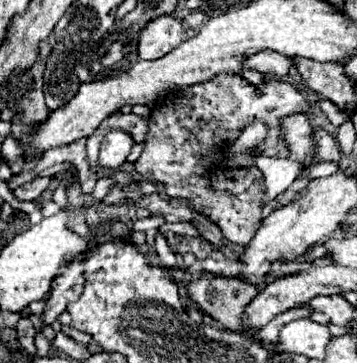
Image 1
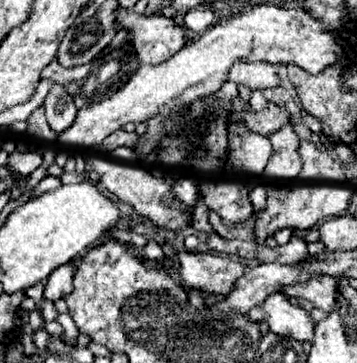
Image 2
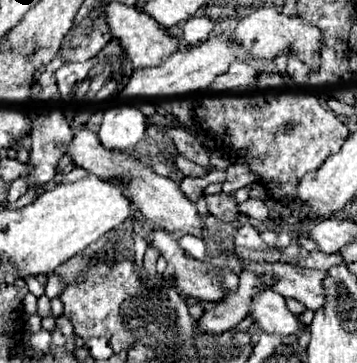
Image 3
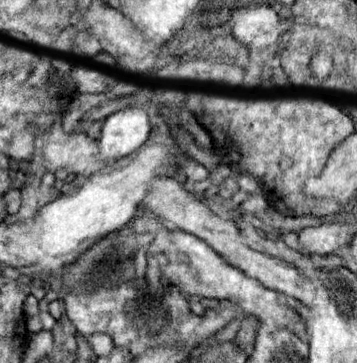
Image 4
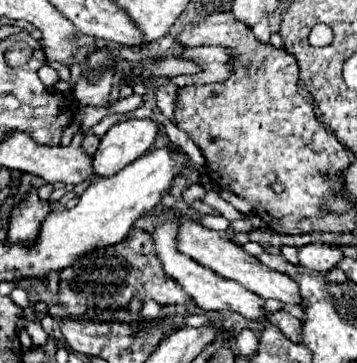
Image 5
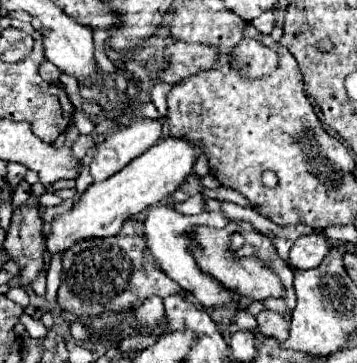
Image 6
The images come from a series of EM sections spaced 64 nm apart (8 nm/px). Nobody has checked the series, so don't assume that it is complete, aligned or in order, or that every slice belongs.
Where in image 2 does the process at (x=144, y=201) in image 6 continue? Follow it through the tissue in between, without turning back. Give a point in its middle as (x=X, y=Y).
(x=37, y=238)

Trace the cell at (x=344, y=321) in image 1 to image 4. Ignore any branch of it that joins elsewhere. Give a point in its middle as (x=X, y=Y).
(x=171, y=201)

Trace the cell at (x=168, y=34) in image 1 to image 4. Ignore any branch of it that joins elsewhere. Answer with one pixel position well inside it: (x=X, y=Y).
(x=116, y=35)

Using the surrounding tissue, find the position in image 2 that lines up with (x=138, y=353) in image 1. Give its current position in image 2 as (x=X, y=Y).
(x=139, y=349)

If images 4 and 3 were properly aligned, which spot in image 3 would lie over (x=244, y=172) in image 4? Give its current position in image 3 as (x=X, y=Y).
(x=240, y=176)

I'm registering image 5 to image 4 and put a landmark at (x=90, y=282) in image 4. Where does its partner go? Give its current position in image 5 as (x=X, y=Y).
(x=85, y=301)

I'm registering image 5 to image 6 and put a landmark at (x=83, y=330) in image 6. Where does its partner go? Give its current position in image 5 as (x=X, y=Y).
(x=79, y=337)

